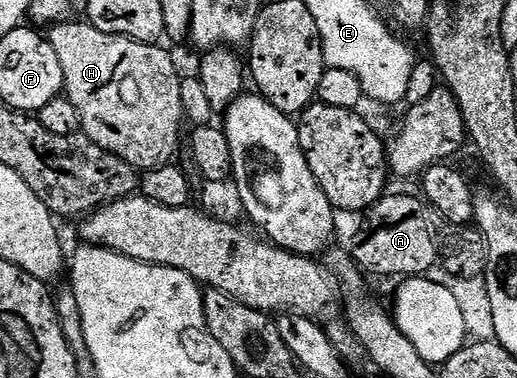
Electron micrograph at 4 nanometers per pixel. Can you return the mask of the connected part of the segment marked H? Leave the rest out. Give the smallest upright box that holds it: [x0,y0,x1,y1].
[47,20,185,171]

